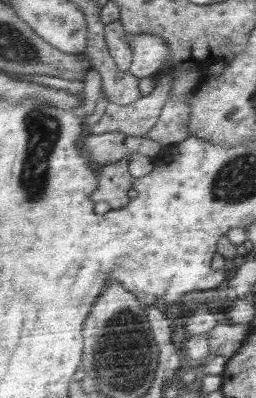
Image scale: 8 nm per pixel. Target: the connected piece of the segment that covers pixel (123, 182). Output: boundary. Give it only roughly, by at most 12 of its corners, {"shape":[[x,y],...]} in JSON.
{"shape":[[128,156],[115,165],[99,166],[93,202],[111,211],[129,206],[127,192],[136,178]]}

